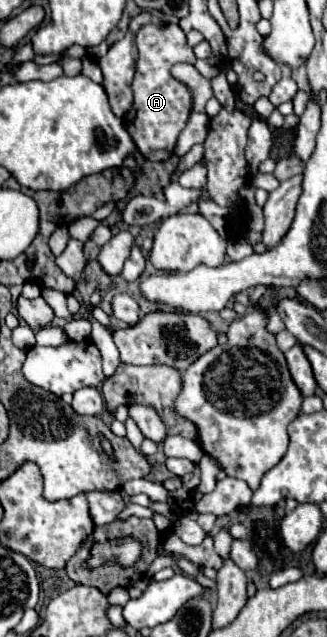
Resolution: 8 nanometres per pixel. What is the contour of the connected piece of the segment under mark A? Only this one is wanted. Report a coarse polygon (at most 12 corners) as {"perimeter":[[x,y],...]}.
{"perimeter":[[142,25],[124,127],[148,161],[166,161],[192,111],[170,75],[196,63],[180,25]]}

